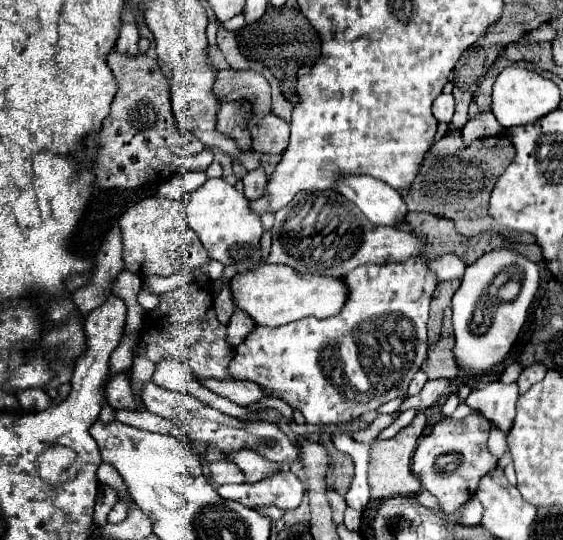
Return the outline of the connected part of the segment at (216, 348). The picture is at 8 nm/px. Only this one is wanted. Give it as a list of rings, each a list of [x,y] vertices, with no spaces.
[[[186,284],[174,292],[162,294],[160,304],[148,312],[148,320],[152,328],[146,326],[140,334],[140,346],[144,348],[144,356],[148,360],[160,364],[162,360],[174,358],[186,364],[198,378],[234,380],[228,372],[234,350],[226,340],[226,324],[216,320],[210,292],[198,288],[196,284]]]

